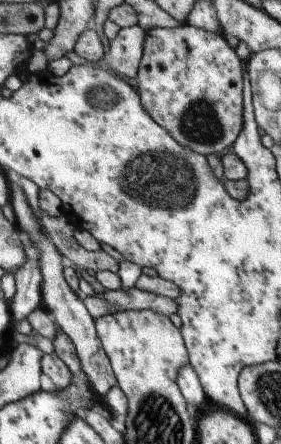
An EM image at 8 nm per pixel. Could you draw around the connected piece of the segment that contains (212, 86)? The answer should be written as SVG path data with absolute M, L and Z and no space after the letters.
M184 22L176 27L147 31L145 54L135 87L156 123L180 145L204 157L221 155L230 149L242 127L243 67L221 33Z

